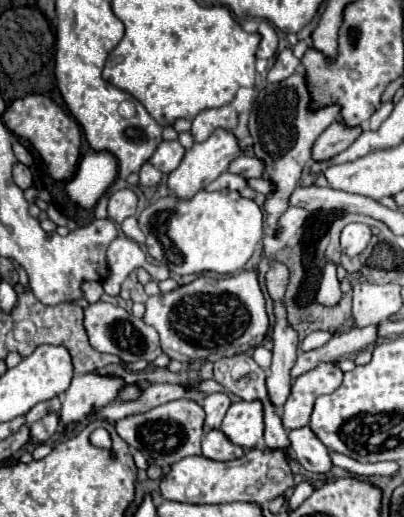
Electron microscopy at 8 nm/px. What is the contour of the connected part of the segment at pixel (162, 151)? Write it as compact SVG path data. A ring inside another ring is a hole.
M178 140L174 142L162 142L156 148L156 154L150 158L150 162L164 174L170 174L172 170L178 168L178 164L182 162L186 150L182 148L182 144Z

